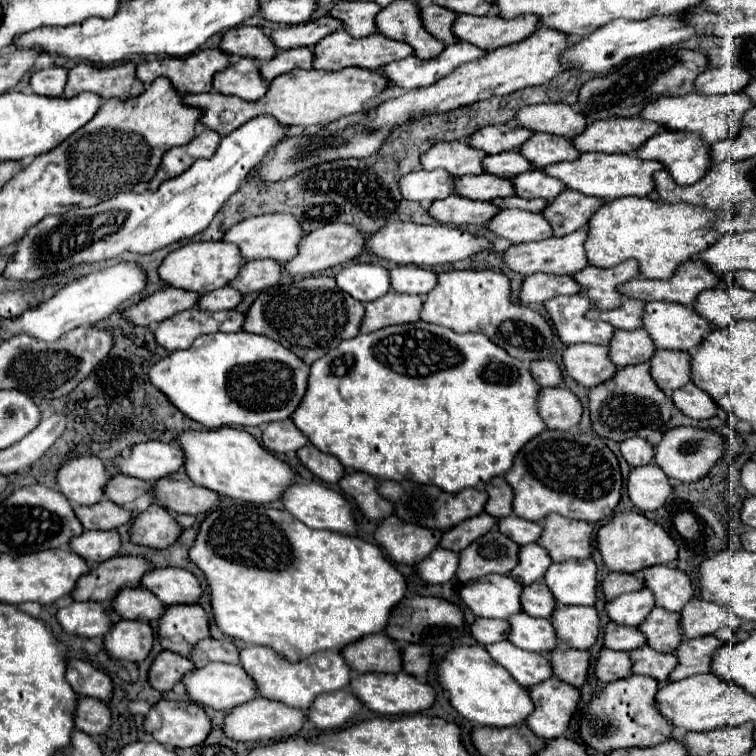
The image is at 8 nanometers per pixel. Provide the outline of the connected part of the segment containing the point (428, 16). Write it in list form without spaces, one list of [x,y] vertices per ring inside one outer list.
[[[422,4],[424,26],[428,28],[428,32],[432,32],[432,36],[436,36],[438,40],[442,40],[446,44],[460,42],[452,32],[452,24],[456,18],[458,18],[458,14],[448,8],[440,8],[438,4]]]

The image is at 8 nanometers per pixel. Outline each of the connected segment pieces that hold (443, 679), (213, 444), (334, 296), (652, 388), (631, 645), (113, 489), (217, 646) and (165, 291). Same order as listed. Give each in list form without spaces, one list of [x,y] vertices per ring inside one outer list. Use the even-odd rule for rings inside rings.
[[[456,646],[448,650],[436,668],[436,682],[448,694],[452,708],[460,716],[482,726],[516,726],[534,708],[526,690],[482,646]]]
[[[222,426],[218,430],[186,430],[176,436],[184,452],[184,470],[188,478],[212,492],[252,504],[268,504],[280,498],[294,478],[294,470],[274,458],[242,428]]]
[[[314,276],[302,278],[292,284],[278,284],[258,294],[248,312],[244,314],[244,328],[252,334],[268,336],[282,342],[284,348],[300,356],[302,362],[312,364],[326,350],[336,348],[342,340],[348,340],[360,332],[360,320],[364,316],[364,304],[352,300],[346,292],[336,288],[334,278]]]
[[[640,364],[640,366],[620,368],[610,380],[592,386],[588,390],[588,408],[590,408],[592,430],[600,438],[622,442],[636,436],[648,440],[652,432],[660,430],[660,426],[670,420],[674,404],[652,380],[650,366]]]
[[[608,622],[604,628],[604,648],[630,652],[630,650],[640,648],[644,644],[646,644],[646,640],[638,632],[638,628],[624,628],[624,626],[618,626],[614,622]]]
[[[112,476],[104,486],[104,498],[114,504],[134,502],[138,496],[148,494],[152,490],[152,482],[136,480],[130,476]]]
[[[206,638],[194,646],[194,650],[188,656],[196,668],[202,668],[208,662],[228,662],[238,664],[238,648],[228,640],[214,640]]]
[[[162,288],[142,302],[134,304],[132,308],[122,312],[122,318],[130,322],[132,326],[144,326],[144,328],[154,328],[160,324],[160,320],[166,320],[168,316],[174,316],[176,312],[188,310],[196,306],[196,300],[200,296],[194,292],[184,292],[176,288]]]

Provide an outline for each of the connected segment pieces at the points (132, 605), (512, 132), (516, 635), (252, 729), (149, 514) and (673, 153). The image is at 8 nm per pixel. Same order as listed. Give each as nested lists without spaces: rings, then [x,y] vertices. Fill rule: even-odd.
[[[144,588],[122,590],[112,600],[112,608],[124,620],[144,620],[144,622],[158,620],[164,612],[164,604],[160,604],[160,600]]]
[[[500,124],[500,126],[484,126],[470,136],[470,146],[484,150],[486,154],[500,154],[506,150],[520,150],[520,144],[528,140],[532,132],[514,126],[514,124]]]
[[[518,612],[508,616],[506,620],[510,624],[508,642],[522,650],[546,656],[558,644],[554,628],[546,618],[532,618],[526,612]]]
[[[256,698],[256,700],[250,700],[242,706],[232,708],[230,712],[226,712],[224,722],[222,722],[222,732],[224,732],[224,736],[230,736],[232,740],[238,740],[238,742],[282,740],[282,738],[296,734],[304,722],[306,722],[306,714],[302,710],[288,708],[286,704],[280,704],[280,702],[274,702],[268,698]]]
[[[156,504],[138,514],[130,526],[130,542],[148,548],[168,548],[178,536],[180,526],[176,520]]]
[[[660,130],[656,136],[646,140],[636,150],[636,156],[642,158],[642,160],[662,162],[664,168],[668,170],[668,174],[672,176],[672,180],[678,186],[694,184],[712,166],[712,162],[710,162],[710,146],[706,146],[696,134],[690,134],[690,132],[666,132],[666,130]]]

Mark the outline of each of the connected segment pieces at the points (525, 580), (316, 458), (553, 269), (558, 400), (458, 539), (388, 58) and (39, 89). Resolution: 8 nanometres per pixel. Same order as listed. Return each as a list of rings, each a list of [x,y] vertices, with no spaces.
[[[526,544],[520,546],[518,564],[516,568],[512,568],[512,572],[508,572],[508,576],[512,576],[520,584],[532,584],[536,580],[542,580],[550,562],[552,560],[544,552],[544,548],[540,548],[538,544]]]
[[[312,444],[300,448],[296,452],[296,456],[302,466],[306,466],[314,476],[318,476],[326,484],[334,484],[344,476],[344,466],[334,456],[328,456],[324,452],[312,448]]]
[[[580,228],[580,230],[576,230],[568,236],[562,236],[562,238],[546,238],[546,240],[540,240],[540,242],[512,244],[500,256],[502,256],[504,264],[520,276],[530,276],[534,272],[546,272],[546,274],[556,274],[556,276],[574,274],[588,264],[586,254],[584,254],[584,240],[586,240],[586,230]]]
[[[564,386],[542,388],[538,396],[538,412],[550,430],[570,430],[580,422],[582,404]]]
[[[482,512],[480,516],[474,516],[470,520],[464,520],[456,528],[446,530],[442,534],[442,540],[440,540],[438,546],[446,548],[446,550],[452,550],[452,552],[460,552],[468,544],[472,544],[472,540],[480,538],[484,532],[488,532],[494,526],[496,526],[496,518]]]
[[[346,30],[332,32],[324,40],[320,40],[320,44],[314,46],[314,52],[316,52],[314,68],[318,68],[318,70],[340,70],[340,68],[346,68],[346,66],[360,66],[360,68],[368,68],[368,70],[378,70],[378,68],[384,68],[384,64],[408,58],[408,56],[414,54],[410,44],[386,38],[384,34],[354,38]]]
[[[52,66],[48,70],[38,70],[30,78],[30,88],[42,96],[62,96],[68,80],[68,70],[62,66]]]

